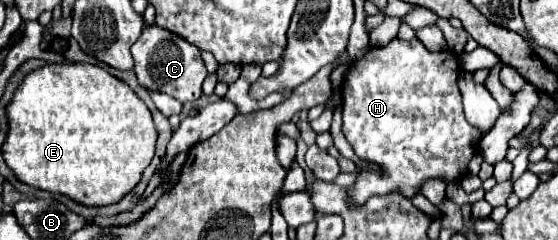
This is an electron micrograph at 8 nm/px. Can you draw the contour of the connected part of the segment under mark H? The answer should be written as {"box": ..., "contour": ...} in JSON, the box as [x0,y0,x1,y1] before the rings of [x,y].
{"box":[341,38,481,204],"contour":[[[395,38],[383,48],[369,48],[363,58],[351,64],[341,90],[343,134],[359,158],[377,162],[385,172],[385,176],[375,176],[371,172],[359,174],[359,180],[349,188],[355,204],[363,204],[367,198],[387,192],[399,192],[411,198],[417,192],[419,184],[427,178],[443,178],[445,182],[453,182],[467,174],[467,164],[477,152],[481,132],[463,116],[461,92],[457,88],[459,74],[461,66],[455,54],[451,54],[449,50],[429,52],[417,38]]]}

